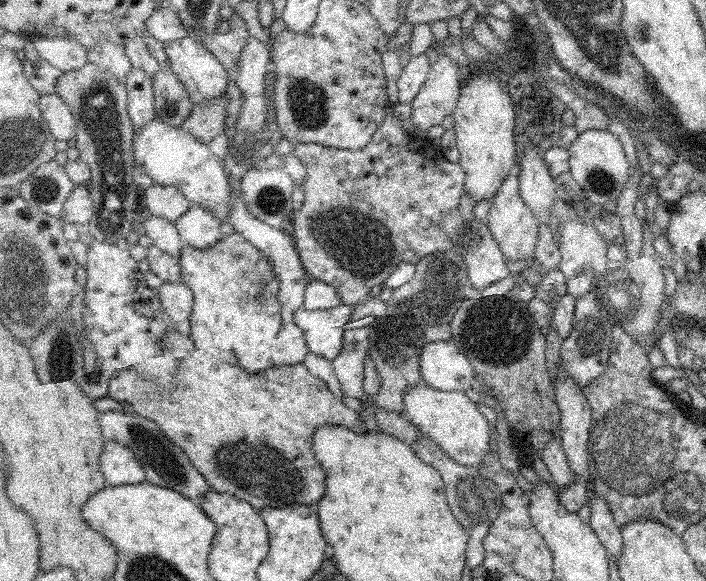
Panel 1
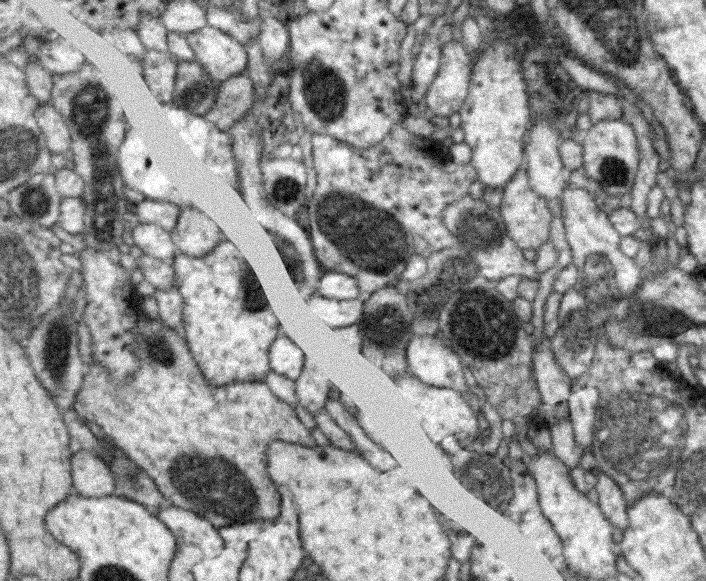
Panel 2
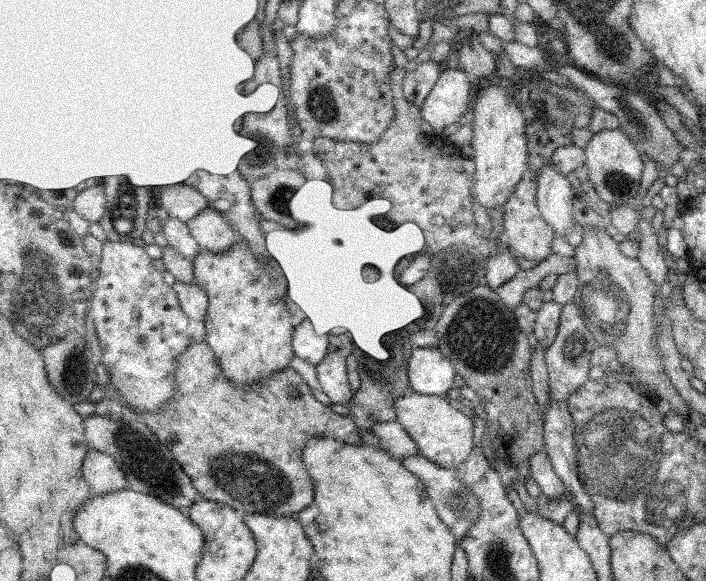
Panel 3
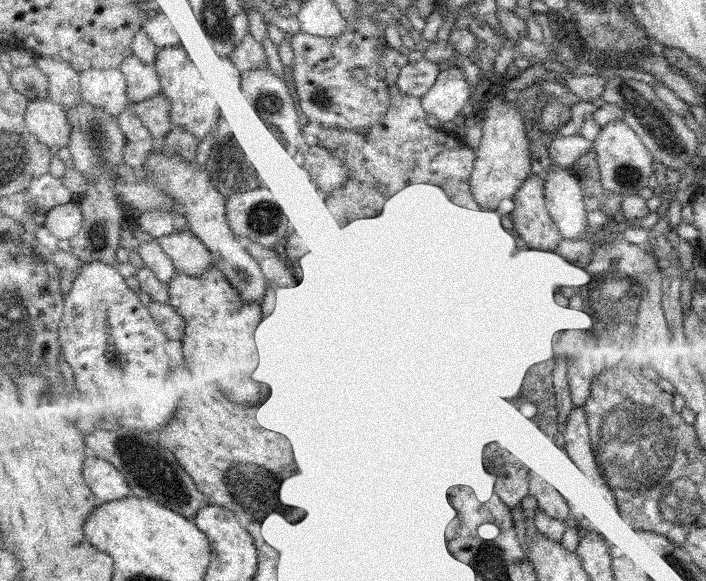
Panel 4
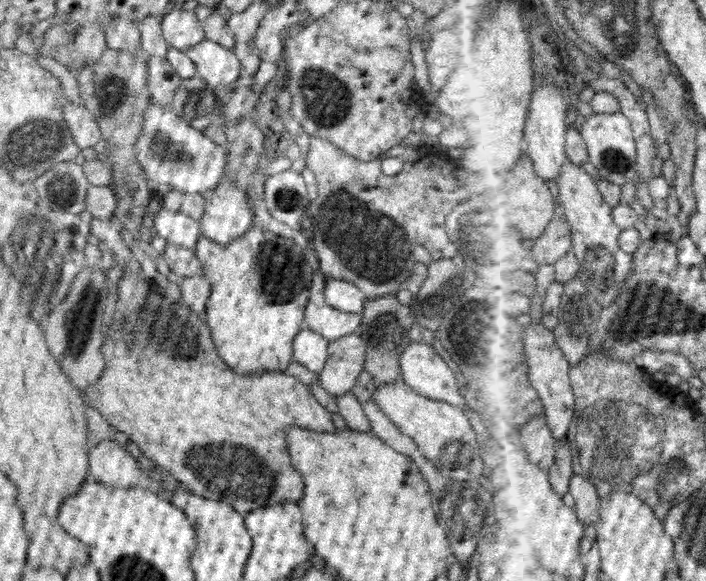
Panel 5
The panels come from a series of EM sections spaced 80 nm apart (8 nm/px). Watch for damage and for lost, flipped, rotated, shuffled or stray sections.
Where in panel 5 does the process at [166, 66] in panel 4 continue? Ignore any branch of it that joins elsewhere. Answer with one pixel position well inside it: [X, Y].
[219, 66]

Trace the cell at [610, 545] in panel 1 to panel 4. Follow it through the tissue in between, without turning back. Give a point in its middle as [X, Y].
[597, 557]

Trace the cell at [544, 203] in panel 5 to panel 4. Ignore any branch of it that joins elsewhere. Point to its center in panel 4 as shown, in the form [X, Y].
[532, 221]

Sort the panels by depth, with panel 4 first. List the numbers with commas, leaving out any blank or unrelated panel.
4, 3, 1, 2, 5

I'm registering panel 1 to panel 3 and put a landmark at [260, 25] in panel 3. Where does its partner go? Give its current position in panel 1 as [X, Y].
[245, 29]

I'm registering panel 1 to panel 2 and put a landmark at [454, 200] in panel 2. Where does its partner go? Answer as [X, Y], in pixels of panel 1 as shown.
[444, 203]

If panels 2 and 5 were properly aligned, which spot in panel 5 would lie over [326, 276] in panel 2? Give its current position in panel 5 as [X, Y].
[328, 287]

